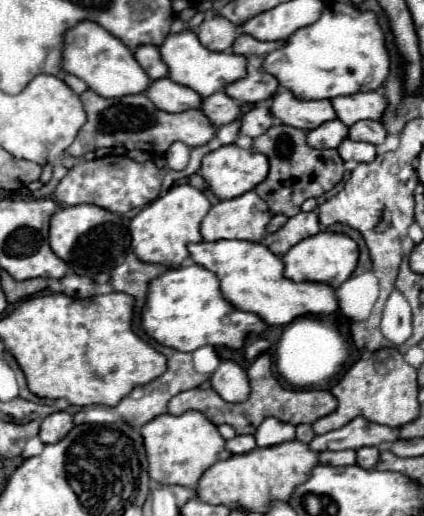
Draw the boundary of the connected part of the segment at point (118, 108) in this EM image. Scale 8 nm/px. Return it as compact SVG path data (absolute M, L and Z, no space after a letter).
M85 90L81 94L81 102L87 112L87 122L77 134L75 142L69 146L71 156L83 156L103 146L107 148L125 146L127 150L143 150L143 152L151 152L153 156L161 156L177 140L191 148L203 146L215 136L215 130L217 130L201 110L187 110L181 114L169 114L159 110L157 114L155 104L145 94L109 100L109 98L101 98L93 90Z

